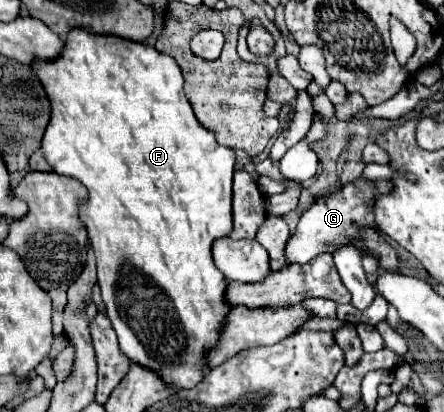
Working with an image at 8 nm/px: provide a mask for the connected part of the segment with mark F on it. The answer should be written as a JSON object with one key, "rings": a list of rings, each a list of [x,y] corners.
{"rings":[[[77,29],[77,33],[69,33],[65,37],[61,53],[51,61],[35,59],[31,63],[31,71],[39,77],[49,105],[51,105],[51,119],[47,123],[41,149],[47,163],[53,167],[55,173],[77,177],[85,187],[89,197],[79,203],[79,219],[87,229],[89,243],[97,257],[97,281],[101,287],[103,303],[107,307],[107,317],[119,337],[121,351],[135,363],[157,371],[163,381],[171,383],[179,389],[191,389],[205,377],[203,355],[209,347],[217,343],[217,335],[227,315],[229,307],[223,301],[227,279],[215,267],[211,257],[211,243],[219,237],[231,233],[231,181],[233,181],[233,167],[235,167],[235,151],[231,147],[223,147],[215,141],[215,135],[207,131],[193,115],[193,109],[183,93],[183,73],[177,61],[171,55],[159,53],[155,47],[147,43],[137,43],[131,39],[119,39],[117,35],[99,35],[87,29]]]}

